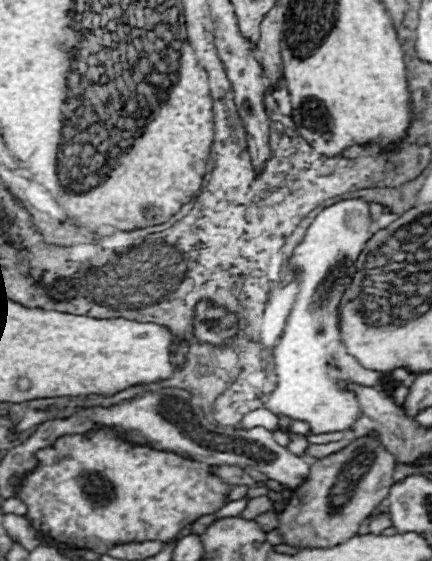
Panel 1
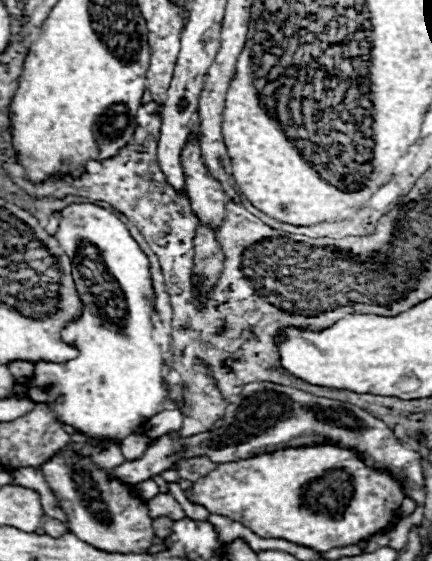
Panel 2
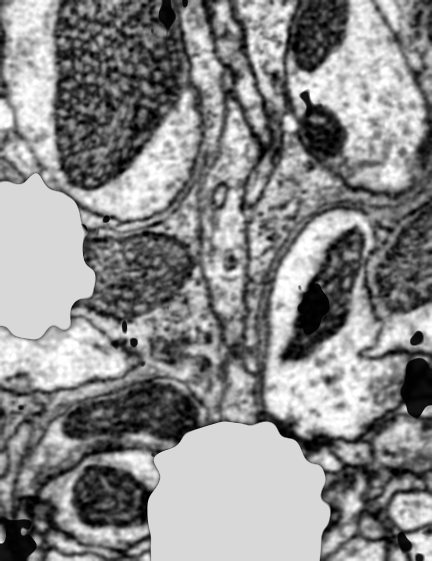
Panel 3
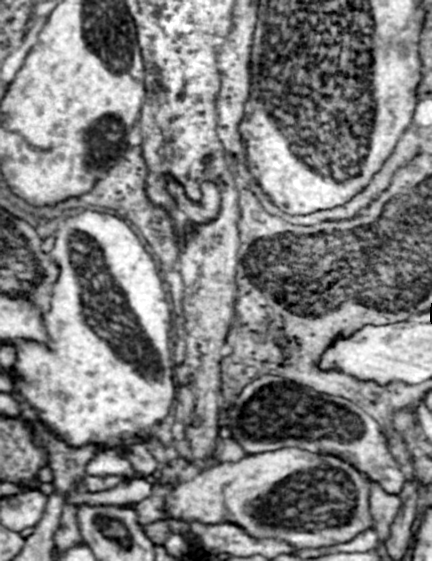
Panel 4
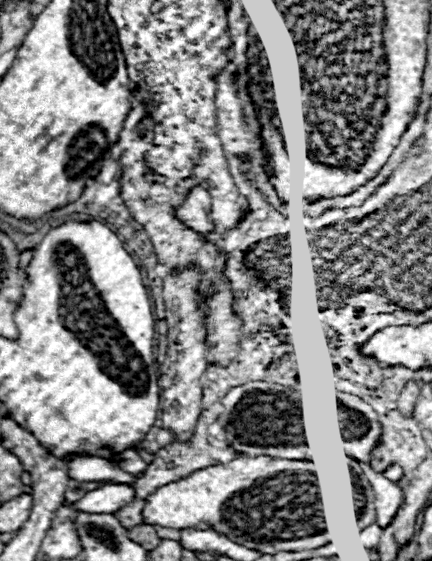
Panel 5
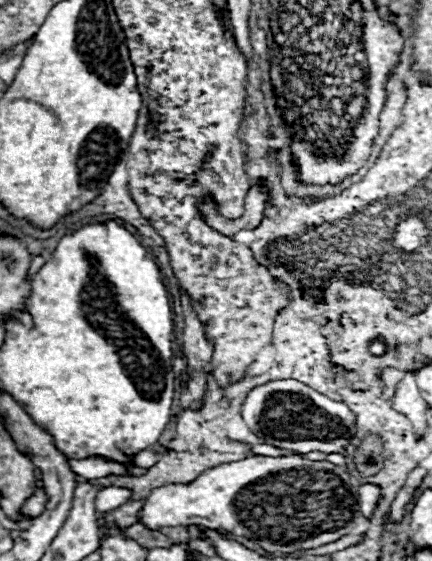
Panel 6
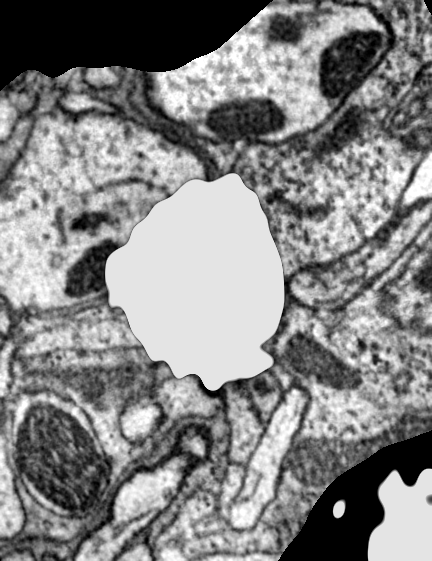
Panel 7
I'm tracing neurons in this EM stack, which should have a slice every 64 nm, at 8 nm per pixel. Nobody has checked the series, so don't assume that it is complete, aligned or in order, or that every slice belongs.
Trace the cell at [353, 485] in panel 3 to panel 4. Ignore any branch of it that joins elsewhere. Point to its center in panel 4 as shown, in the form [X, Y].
[117, 540]

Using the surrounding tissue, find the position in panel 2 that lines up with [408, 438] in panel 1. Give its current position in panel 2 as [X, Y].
[23, 438]

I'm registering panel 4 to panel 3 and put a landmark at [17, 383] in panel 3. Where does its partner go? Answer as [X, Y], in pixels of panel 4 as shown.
[414, 383]

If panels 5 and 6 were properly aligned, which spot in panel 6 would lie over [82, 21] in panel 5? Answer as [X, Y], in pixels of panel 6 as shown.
[94, 18]

